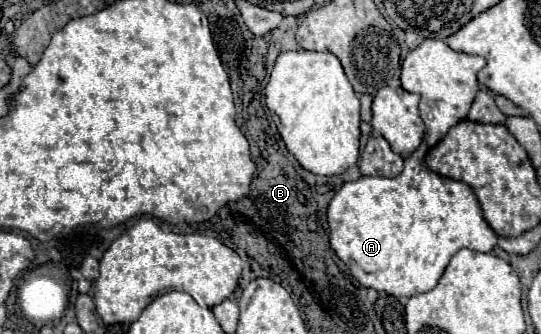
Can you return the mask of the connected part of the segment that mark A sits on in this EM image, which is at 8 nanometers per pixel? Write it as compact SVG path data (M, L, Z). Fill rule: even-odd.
M425 145L405 159L405 167L397 177L375 175L345 183L327 207L331 247L363 287L371 287L393 297L413 297L431 291L437 285L447 263L459 249L467 247L471 251L489 253L497 243L497 235L485 223L471 187L463 181L447 179L429 171L423 157Z

